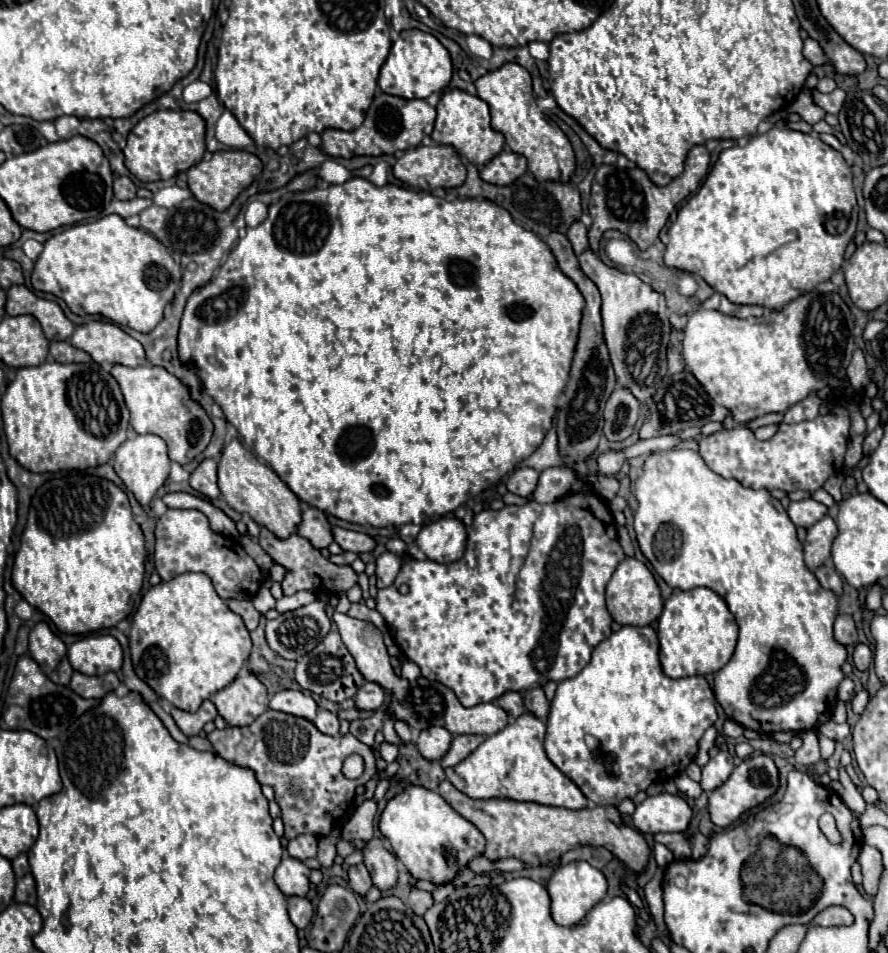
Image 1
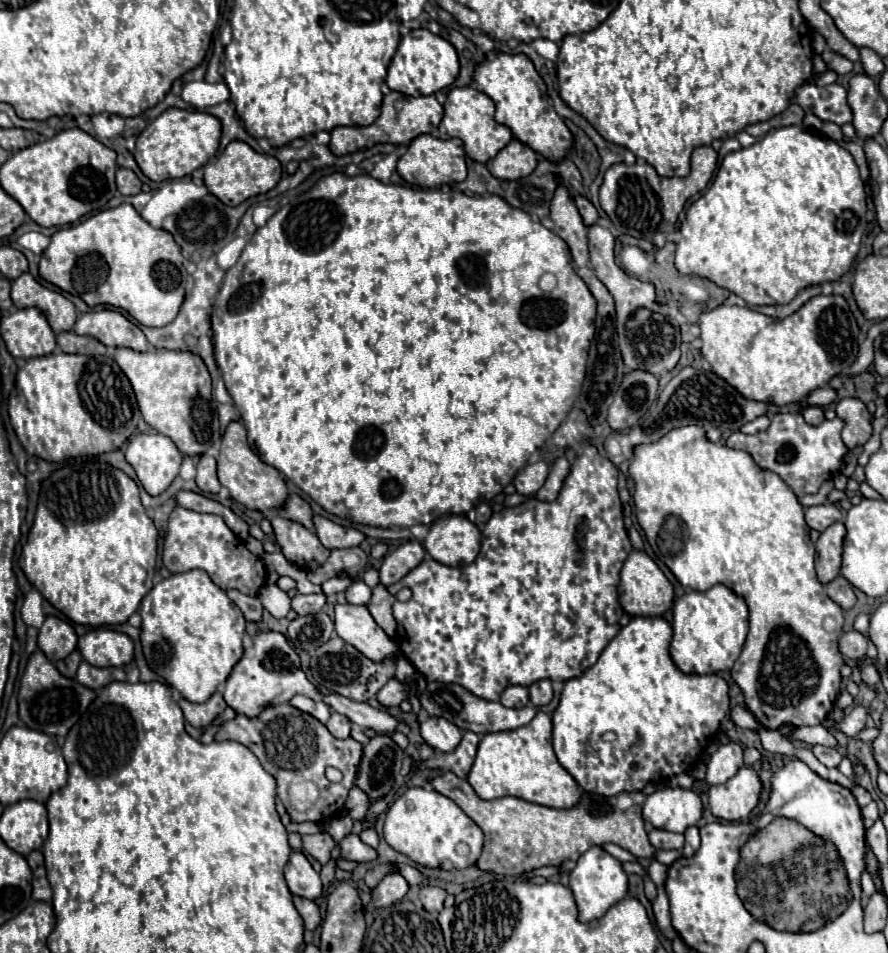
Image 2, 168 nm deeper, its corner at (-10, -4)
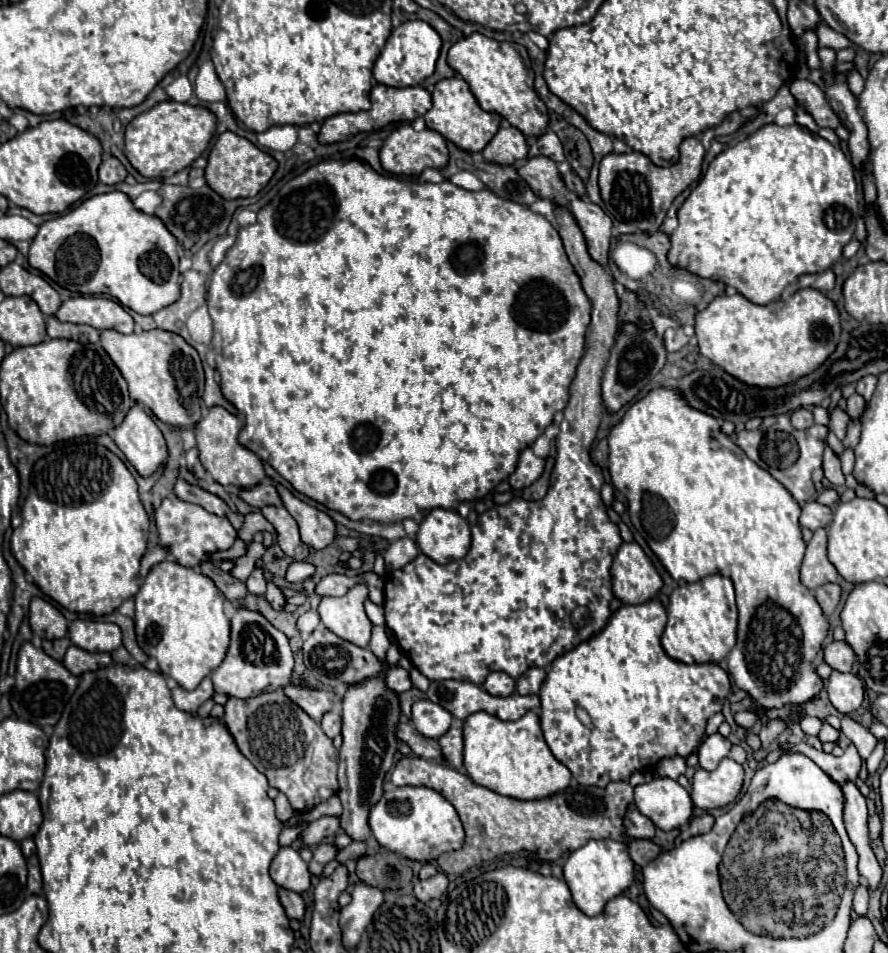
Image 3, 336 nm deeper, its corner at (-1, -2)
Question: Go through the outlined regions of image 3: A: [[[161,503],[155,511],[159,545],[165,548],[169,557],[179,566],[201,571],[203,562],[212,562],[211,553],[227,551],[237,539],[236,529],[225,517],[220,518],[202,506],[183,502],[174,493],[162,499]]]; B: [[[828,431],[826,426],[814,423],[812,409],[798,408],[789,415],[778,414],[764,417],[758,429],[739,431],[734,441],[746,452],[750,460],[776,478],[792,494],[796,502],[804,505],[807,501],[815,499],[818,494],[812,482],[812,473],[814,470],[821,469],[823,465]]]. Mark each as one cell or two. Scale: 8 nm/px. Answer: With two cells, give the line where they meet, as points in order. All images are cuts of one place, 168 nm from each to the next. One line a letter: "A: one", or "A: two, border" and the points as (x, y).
A: one
B: two, border (789, 414), (791, 423), (798, 429), (803, 429), (814, 423)

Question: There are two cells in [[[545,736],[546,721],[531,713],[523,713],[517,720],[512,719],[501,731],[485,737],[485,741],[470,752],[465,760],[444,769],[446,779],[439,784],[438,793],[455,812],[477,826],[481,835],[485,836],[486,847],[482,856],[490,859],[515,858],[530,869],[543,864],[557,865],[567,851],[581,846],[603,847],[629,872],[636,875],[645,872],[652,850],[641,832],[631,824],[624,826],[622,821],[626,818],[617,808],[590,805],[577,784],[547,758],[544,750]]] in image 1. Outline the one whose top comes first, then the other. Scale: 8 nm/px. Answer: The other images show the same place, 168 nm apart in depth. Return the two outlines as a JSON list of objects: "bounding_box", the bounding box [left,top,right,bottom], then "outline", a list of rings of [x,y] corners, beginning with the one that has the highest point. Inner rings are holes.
[{"bounding_box":[444,713,589,810],"outline":[[[531,713],[512,719],[505,728],[470,752],[465,760],[456,766],[444,769],[446,780],[469,798],[490,800],[493,798],[515,800],[515,802],[535,802],[545,806],[583,810],[589,803],[577,784],[567,778],[561,770],[547,758],[544,750],[546,721]]]},{"bounding_box":[438,779,651,874],"outline":[[[443,779],[438,793],[455,812],[477,826],[481,835],[485,836],[486,847],[482,856],[490,859],[515,858],[523,862],[527,869],[537,868],[543,864],[556,864],[567,851],[581,846],[603,847],[611,852],[614,860],[619,860],[629,872],[642,874],[645,872],[651,848],[641,832],[631,824],[622,824],[626,818],[613,806],[588,805],[583,810],[545,806],[535,802],[515,802],[493,798],[476,800],[460,792]]]}]

